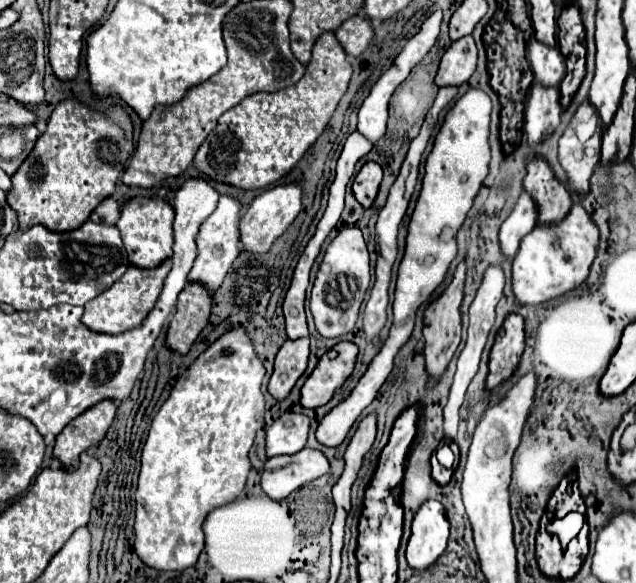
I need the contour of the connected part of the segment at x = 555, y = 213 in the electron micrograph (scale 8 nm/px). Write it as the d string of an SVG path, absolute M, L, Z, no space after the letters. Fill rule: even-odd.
M526 157L526 177L524 189L536 199L540 209L538 223L554 223L560 221L568 209L572 207L572 199L568 189L556 179L552 167L544 157Z

